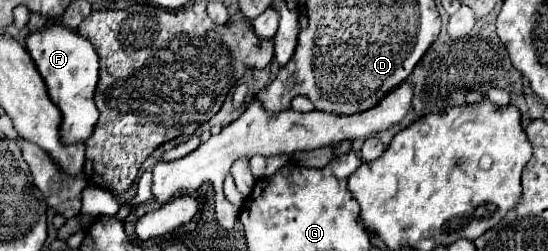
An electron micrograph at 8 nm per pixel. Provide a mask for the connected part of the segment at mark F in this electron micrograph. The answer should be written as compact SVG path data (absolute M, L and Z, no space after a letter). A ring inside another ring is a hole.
M60 24L30 34L26 44L40 76L46 82L50 100L58 106L62 114L60 142L84 144L84 140L90 138L98 122L98 108L94 104L94 88L98 82L98 54L94 46L78 32L68 30Z

